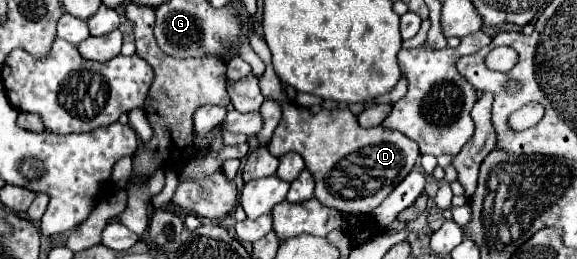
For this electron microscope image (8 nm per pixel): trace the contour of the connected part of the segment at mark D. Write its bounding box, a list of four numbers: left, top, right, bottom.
[249,30,419,213]

